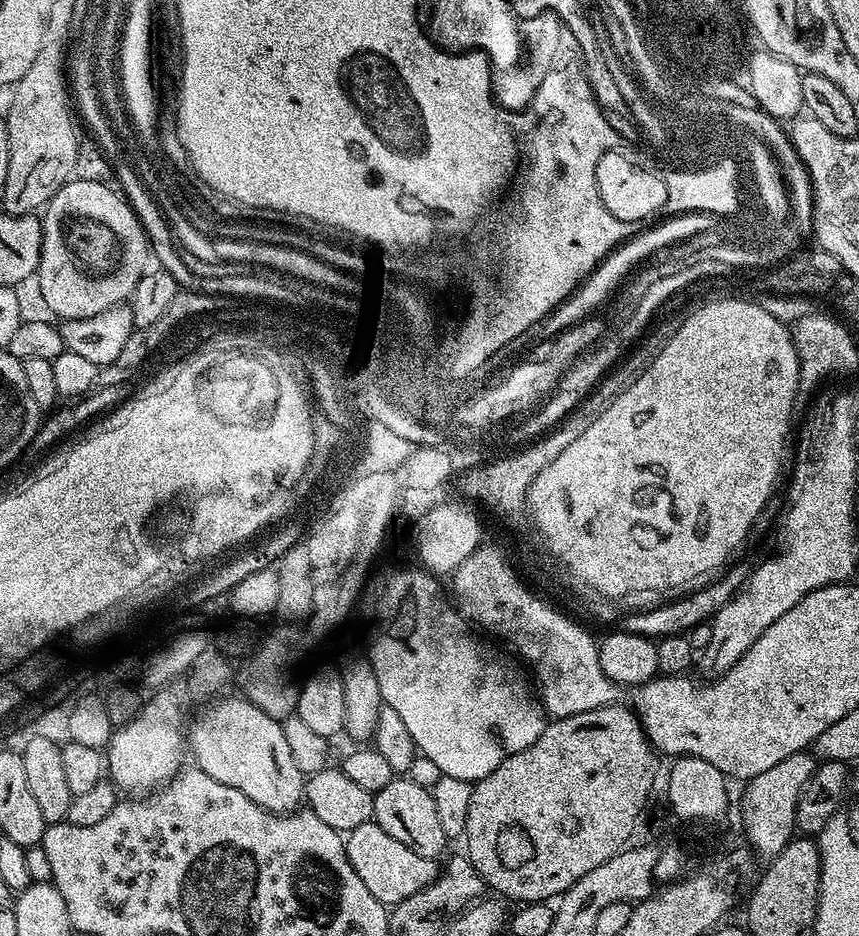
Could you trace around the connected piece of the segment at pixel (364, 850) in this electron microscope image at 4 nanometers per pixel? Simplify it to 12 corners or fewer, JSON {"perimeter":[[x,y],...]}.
{"perimeter":[[374,822],[347,833],[346,858],[386,906],[437,878]]}

